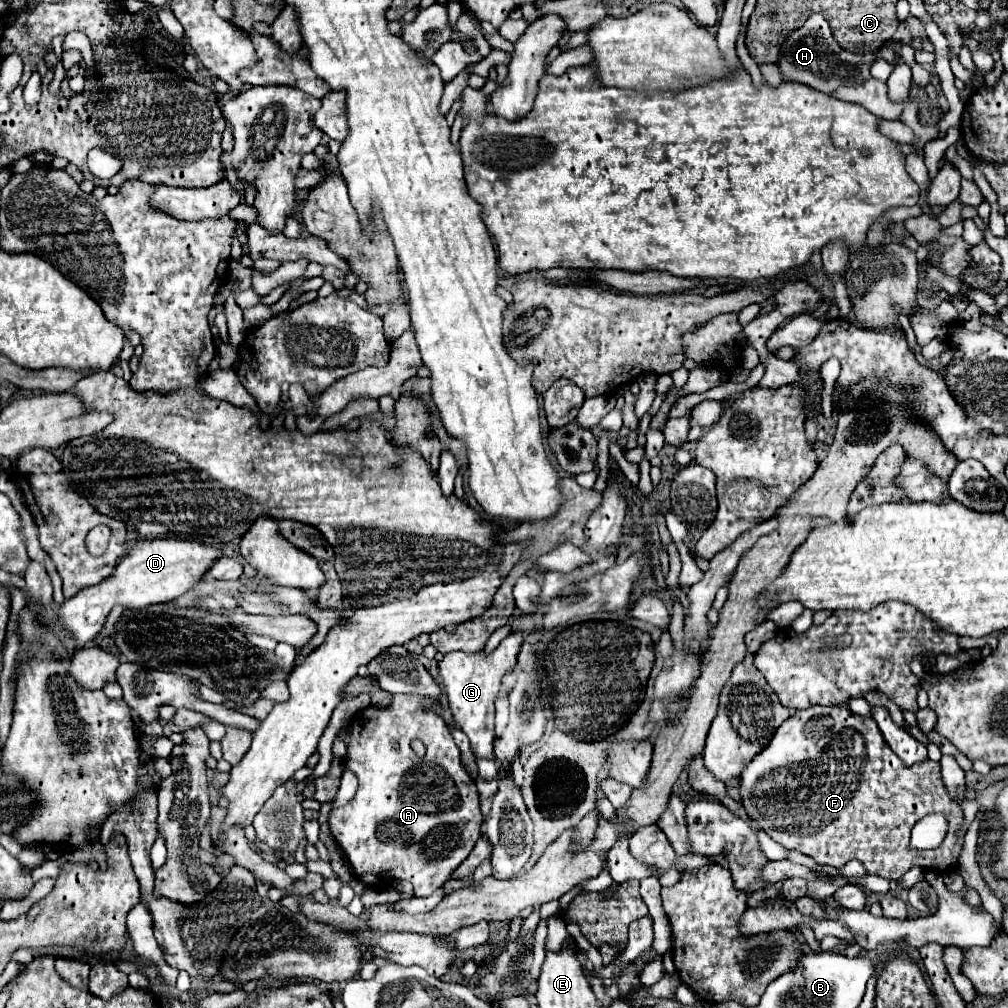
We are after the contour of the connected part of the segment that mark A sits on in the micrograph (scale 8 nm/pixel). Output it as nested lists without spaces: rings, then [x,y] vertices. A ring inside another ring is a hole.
[[[395,695],[389,707],[367,707],[359,711],[359,717],[351,723],[351,743],[347,747],[345,767],[349,767],[357,779],[357,795],[343,807],[329,813],[331,835],[349,859],[353,873],[367,885],[385,885],[393,879],[411,881],[417,897],[427,897],[439,889],[451,873],[465,861],[473,845],[481,837],[481,811],[479,793],[475,781],[465,771],[459,747],[445,721],[429,711],[421,709],[421,695]],[[411,739],[421,739],[427,747],[423,757],[417,757],[411,749]]]

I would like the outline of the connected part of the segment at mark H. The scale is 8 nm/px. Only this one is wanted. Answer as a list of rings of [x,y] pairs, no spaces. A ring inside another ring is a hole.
[[[813,13],[801,29],[797,29],[795,33],[791,33],[785,39],[783,51],[781,51],[781,61],[777,63],[777,67],[791,81],[799,81],[817,91],[831,93],[843,85],[855,87],[855,85],[861,85],[865,79],[869,79],[869,67],[871,67],[873,59],[875,59],[875,53],[855,55],[855,53],[843,51],[837,45],[837,41],[833,39],[831,29],[829,29],[827,21],[823,19],[823,15]],[[827,43],[829,43],[829,47],[827,47]]]

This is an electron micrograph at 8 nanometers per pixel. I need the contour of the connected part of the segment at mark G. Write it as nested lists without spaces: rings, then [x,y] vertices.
[[[511,633],[505,637],[499,647],[491,653],[461,653],[451,651],[439,661],[439,673],[443,679],[443,689],[449,699],[449,709],[455,721],[461,725],[461,731],[469,737],[475,757],[493,759],[493,739],[495,739],[495,699],[499,695],[501,679],[517,663],[517,653],[523,643],[523,633]]]

